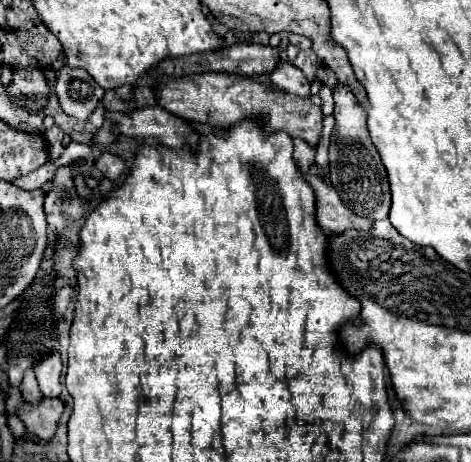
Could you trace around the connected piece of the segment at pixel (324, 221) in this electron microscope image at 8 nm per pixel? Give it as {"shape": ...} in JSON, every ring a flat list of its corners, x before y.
{"shape":[[308,174,306,180,310,182,316,194,316,220,322,230,334,234,342,234,344,230,360,230,360,232,372,230,374,226,372,218,362,218,356,216,352,210,348,210,330,184,312,174]]}

